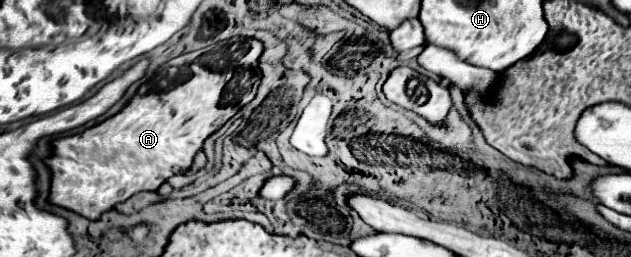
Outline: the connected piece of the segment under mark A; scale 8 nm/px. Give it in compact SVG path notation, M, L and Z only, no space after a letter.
M229 38L219 44L181 54L163 64L127 104L125 110L83 130L81 134L63 136L53 142L55 154L47 160L53 170L51 202L69 208L85 218L97 220L103 212L115 208L137 192L157 190L175 174L183 174L193 166L197 152L203 150L205 140L215 134L227 120L231 120L245 104L255 98L259 88L259 58L263 42L253 38Z

